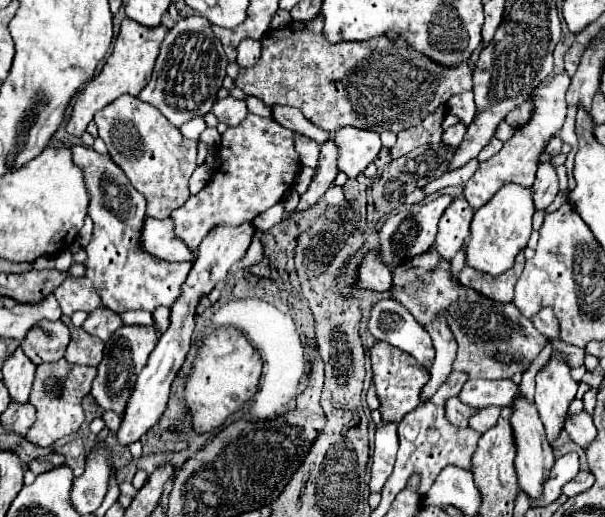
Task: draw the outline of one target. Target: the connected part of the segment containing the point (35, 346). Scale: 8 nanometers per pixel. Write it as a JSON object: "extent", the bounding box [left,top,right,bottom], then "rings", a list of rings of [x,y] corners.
{"extent":[21,320,69,364],"rings":[[[39,320],[23,338],[21,348],[33,364],[55,362],[65,356],[65,348],[69,344],[69,328],[61,322]]]}

